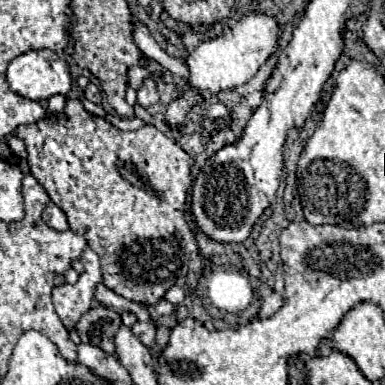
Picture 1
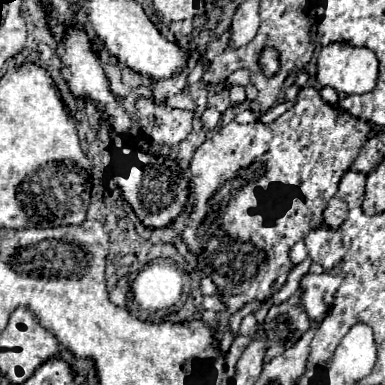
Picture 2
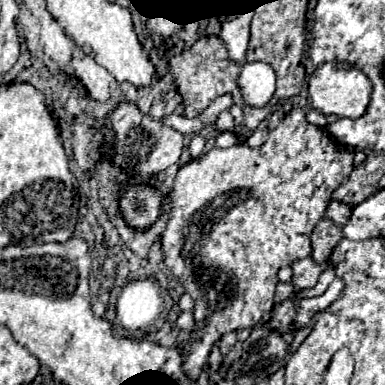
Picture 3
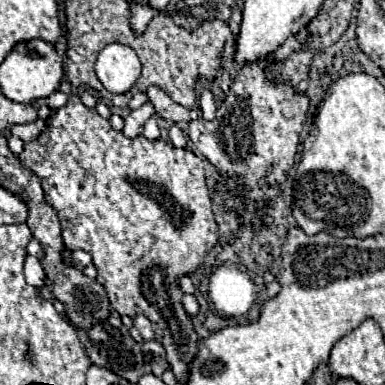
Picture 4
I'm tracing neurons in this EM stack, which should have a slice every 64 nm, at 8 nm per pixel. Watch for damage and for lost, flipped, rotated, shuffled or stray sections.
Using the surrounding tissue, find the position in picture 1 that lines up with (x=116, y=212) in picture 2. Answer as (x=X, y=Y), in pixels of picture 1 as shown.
(x=271, y=215)

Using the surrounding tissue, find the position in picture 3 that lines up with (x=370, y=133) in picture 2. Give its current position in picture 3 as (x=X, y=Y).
(x=357, y=158)

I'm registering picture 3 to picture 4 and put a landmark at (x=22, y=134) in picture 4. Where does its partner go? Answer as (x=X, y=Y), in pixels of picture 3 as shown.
(x=350, y=151)

